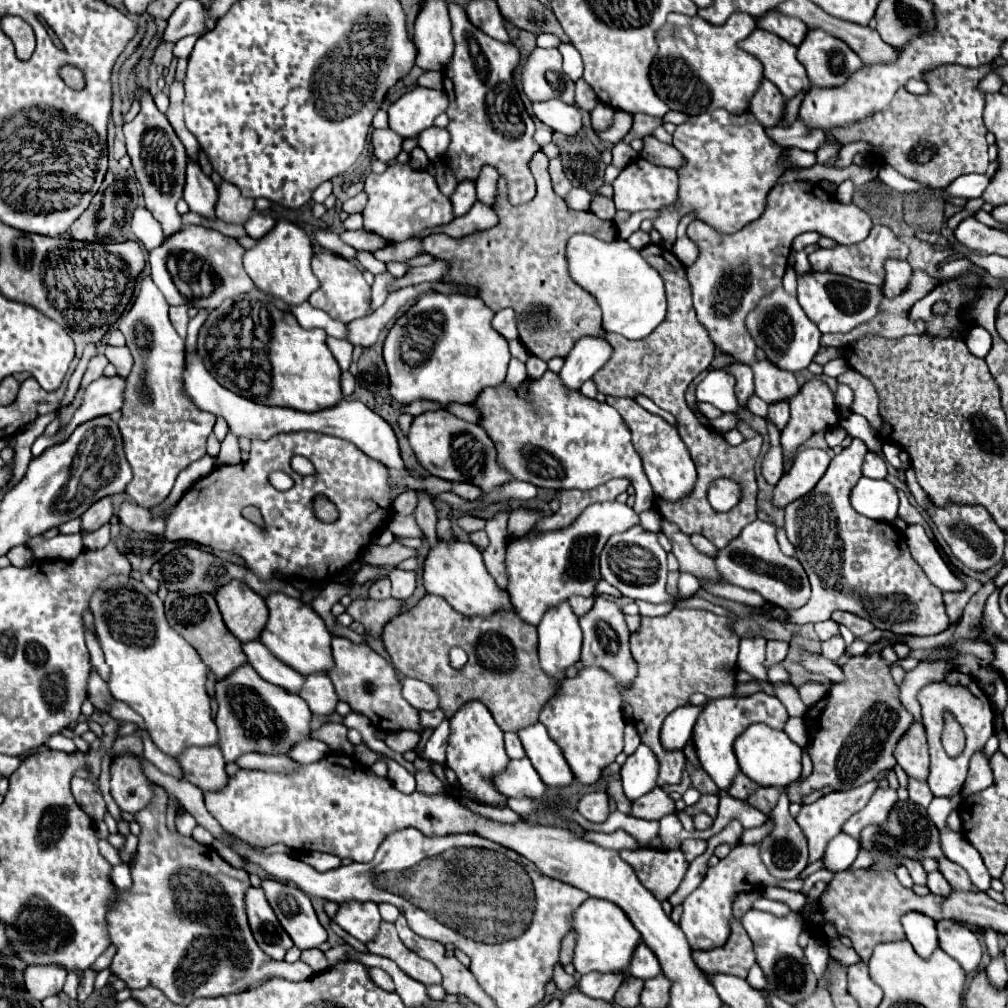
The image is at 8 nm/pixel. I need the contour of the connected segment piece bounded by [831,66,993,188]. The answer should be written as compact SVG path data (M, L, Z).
M941 66L937 72L931 72L931 74L929 74L929 94L913 96L913 94L909 94L905 88L901 88L901 90L897 90L897 94L893 96L891 104L889 104L883 112L877 112L875 116L869 116L867 120L859 120L859 124L851 124L851 128L831 128L831 134L833 134L837 140L843 140L843 144L849 144L849 142L853 142L853 140L867 140L867 142L875 144L875 146L881 150L881 154L877 154L877 156L881 156L883 162L891 164L899 174L903 174L903 176L907 176L907 178L911 178L911 180L917 180L917 182L921 182L921 184L929 184L929 186L933 186L933 188L947 188L957 176L963 176L963 174L971 174L971 172L985 174L985 172L987 172L987 166L989 166L989 156L987 156L987 148L989 148L989 146L987 146L987 142L985 142L987 128L985 128L985 124L983 124L983 118L981 118L981 116L983 116L985 96L983 96L983 92L979 92L977 84L991 72L991 68L993 68L993 66L979 66L979 68Z

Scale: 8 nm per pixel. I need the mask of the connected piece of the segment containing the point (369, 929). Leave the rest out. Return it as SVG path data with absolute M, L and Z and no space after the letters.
M351 900L349 904L339 904L339 910L331 920L345 932L367 944L377 934L381 916L375 902L359 904L357 900Z

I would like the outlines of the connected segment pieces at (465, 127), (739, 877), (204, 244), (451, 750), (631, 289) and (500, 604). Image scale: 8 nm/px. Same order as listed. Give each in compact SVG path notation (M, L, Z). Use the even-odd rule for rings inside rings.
M449 4L449 16L453 22L455 54L451 66L445 68L445 86L453 92L453 100L449 100L447 108L451 144L443 154L443 162L451 168L457 182L475 182L483 166L497 168L499 176L507 180L509 202L519 206L535 196L535 180L529 172L529 162L531 156L541 150L533 140L535 124L511 76L513 68L519 64L519 52L513 44L493 40L475 28L461 6Z
M735 846L727 858L717 866L709 868L703 882L683 900L681 930L687 936L687 942L693 950L713 950L723 946L729 938L729 920L731 920L731 896L739 892L759 890L761 886L777 886L779 880L773 878L759 858L759 846Z
M185 226L167 238L159 248L149 252L151 278L171 306L185 304L199 310L215 310L225 298L235 298L255 288L243 270L243 252L245 250L235 238L223 236L203 226Z
M465 702L463 708L459 708L459 712L455 712L455 716L451 718L451 736L445 766L451 768L457 774L461 786L473 792L481 802L499 806L501 802L505 802L505 798L493 788L491 776L505 770L507 764L509 758L503 748L503 732L495 724L491 712L481 702Z
M575 234L567 242L565 256L573 282L583 286L597 300L607 332L621 334L629 340L643 340L665 320L667 300L663 278L627 240L617 238L605 242L591 234Z
M437 538L437 544L429 550L423 566L423 586L429 594L443 596L457 612L465 616L493 614L501 610L513 610L507 592L499 590L491 574L487 572L481 552L469 542L445 542Z

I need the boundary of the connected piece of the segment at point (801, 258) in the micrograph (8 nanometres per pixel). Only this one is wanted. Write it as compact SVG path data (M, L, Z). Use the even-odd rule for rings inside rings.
M812 244L807 246L803 250L799 251L798 253L794 254L795 257L794 270L796 271L796 273L804 274L805 272L811 270L808 255L811 254L813 250L817 250L817 248L819 248L817 244Z

